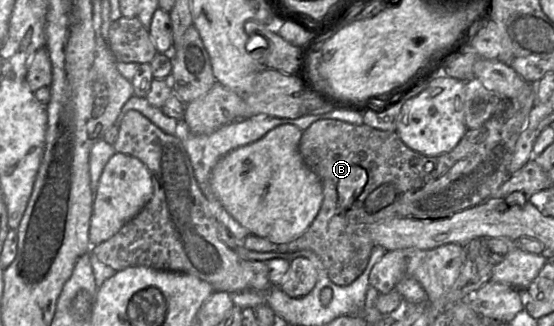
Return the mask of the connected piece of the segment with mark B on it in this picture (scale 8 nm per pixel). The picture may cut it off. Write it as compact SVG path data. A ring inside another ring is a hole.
M526 83L518 96L511 99L502 99L498 105L498 109L496 110L496 112L487 121L485 121L477 129L467 129L459 143L450 152L438 156L426 156L411 150L401 141L400 137L396 132L381 131L369 127L365 124L353 125L335 119L324 119L316 121L312 123L305 131L302 132L302 136L298 146L299 153L304 163L317 175L322 184L323 201L316 218L314 219L310 227L302 235L288 243L276 244L265 238L249 234L243 242L243 246L247 250L260 253L289 253L300 250L312 251L315 254L317 254L321 259L322 263L324 264L327 270L329 279L338 286L347 286L353 281L355 281L363 273L369 262L371 252L375 247L375 243L370 235L371 225L395 218L444 219L446 217L452 216L457 212L476 206L485 201L487 198L489 198L489 196L493 192L495 192L510 176L509 164L512 160L516 142L519 138L519 135L521 134L521 132L527 124L530 111L535 105L535 103L535 84Z

